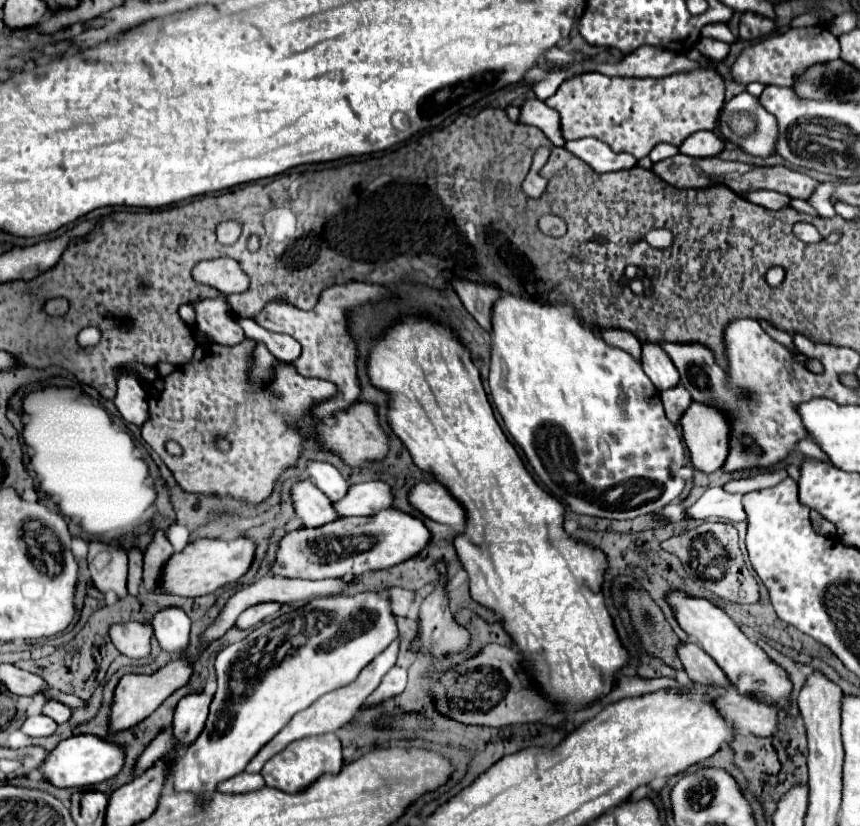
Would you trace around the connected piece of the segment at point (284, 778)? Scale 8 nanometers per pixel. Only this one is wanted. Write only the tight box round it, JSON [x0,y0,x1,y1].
[260,733,344,793]

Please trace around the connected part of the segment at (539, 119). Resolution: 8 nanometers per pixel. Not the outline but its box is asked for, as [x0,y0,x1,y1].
[520,99,566,147]

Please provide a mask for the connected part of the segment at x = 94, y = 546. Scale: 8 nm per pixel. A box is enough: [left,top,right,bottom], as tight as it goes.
[88,541,126,597]

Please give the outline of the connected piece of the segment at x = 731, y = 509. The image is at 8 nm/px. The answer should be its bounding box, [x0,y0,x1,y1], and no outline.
[682,487,746,521]

